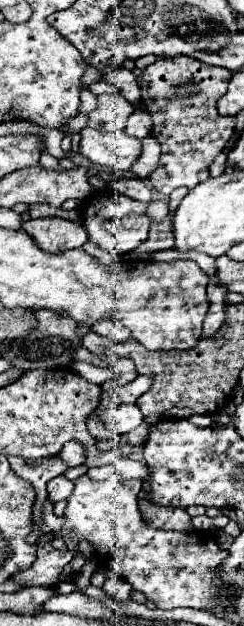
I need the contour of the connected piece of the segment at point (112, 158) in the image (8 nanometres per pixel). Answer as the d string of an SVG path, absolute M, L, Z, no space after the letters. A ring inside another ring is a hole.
M83 127L79 131L79 151L97 165L111 167L113 171L127 171L141 155L141 141L127 133L105 133Z

